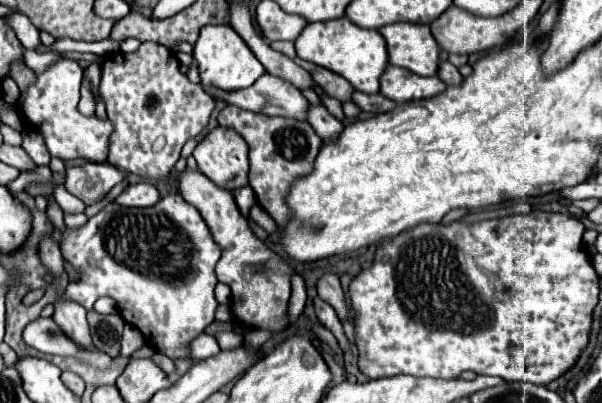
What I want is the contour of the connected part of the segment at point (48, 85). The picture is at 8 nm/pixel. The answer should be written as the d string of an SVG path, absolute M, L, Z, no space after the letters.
M59 59L55 63L51 63L43 73L35 75L35 83L31 83L19 97L21 103L21 111L27 123L37 125L39 133L45 139L45 145L51 153L51 157L59 157L59 159L83 159L83 161L91 161L91 163L103 163L107 161L107 147L109 147L109 137L113 131L113 123L109 119L99 119L97 115L83 115L79 113L79 87L81 87L81 75L83 75L83 67L73 61L73 59Z

